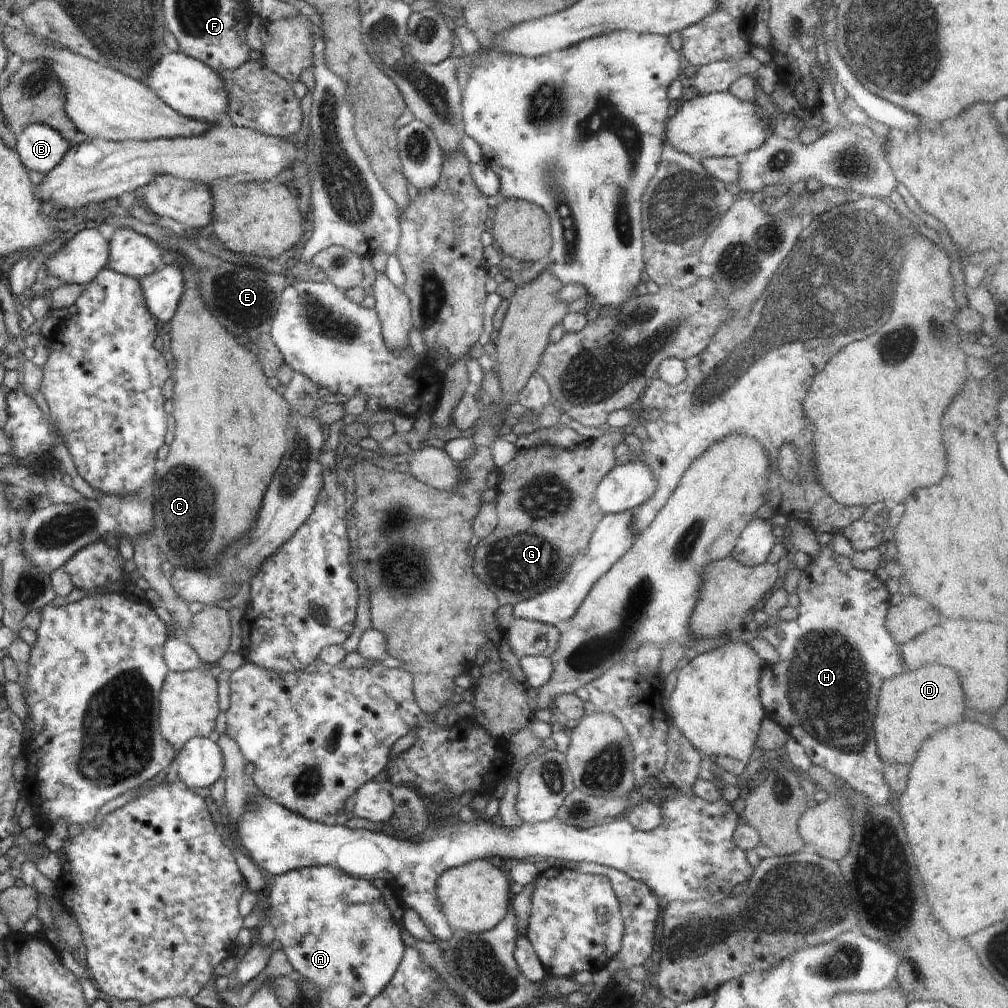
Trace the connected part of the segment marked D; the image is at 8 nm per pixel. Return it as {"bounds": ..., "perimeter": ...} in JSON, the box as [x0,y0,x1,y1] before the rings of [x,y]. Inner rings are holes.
{"bounds":[875,666,964,764],"perimeter":[[[922,666],[922,670],[908,670],[896,678],[882,682],[878,692],[875,741],[879,757],[896,764],[912,764],[924,740],[948,724],[964,720],[964,690],[956,670],[946,666]],[[910,716],[910,720],[906,720]],[[924,720],[924,722],[922,722]],[[930,734],[930,736],[928,736]]]}

